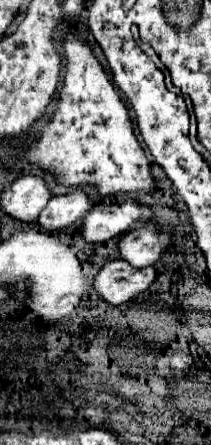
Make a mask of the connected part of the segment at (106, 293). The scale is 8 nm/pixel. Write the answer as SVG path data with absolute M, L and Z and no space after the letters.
M125 260L107 262L95 278L95 290L109 304L119 306L143 294L157 280L157 268L133 268Z

